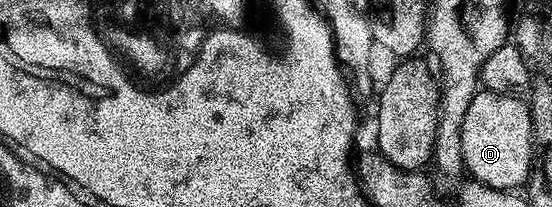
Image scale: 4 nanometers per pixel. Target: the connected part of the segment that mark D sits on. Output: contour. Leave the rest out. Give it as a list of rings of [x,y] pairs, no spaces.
[[[477,90],[462,121],[462,157],[464,171],[473,180],[500,191],[523,188],[532,168],[532,118],[527,102],[519,95]]]

